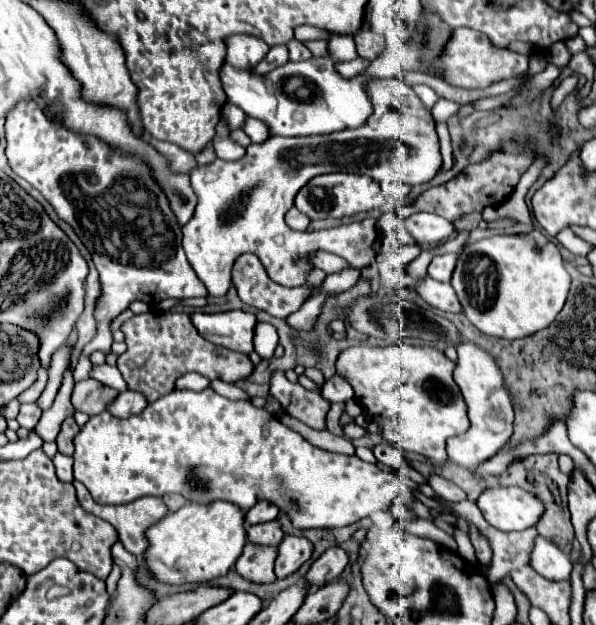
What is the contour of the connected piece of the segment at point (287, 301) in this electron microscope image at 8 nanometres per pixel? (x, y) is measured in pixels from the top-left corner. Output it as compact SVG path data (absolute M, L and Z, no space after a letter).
M241 254L233 266L233 284L237 288L237 294L239 298L249 304L249 306L255 306L259 310L265 310L269 312L271 316L275 318L287 318L291 312L297 312L303 302L311 296L311 292L315 288L319 288L323 284L323 278L327 274L319 268L313 268L309 274L307 274L307 282L305 286L295 286L295 288L287 288L287 286L279 286L277 282L273 282L269 276L267 276L267 270L265 266L259 262L259 258L255 258L255 254Z

